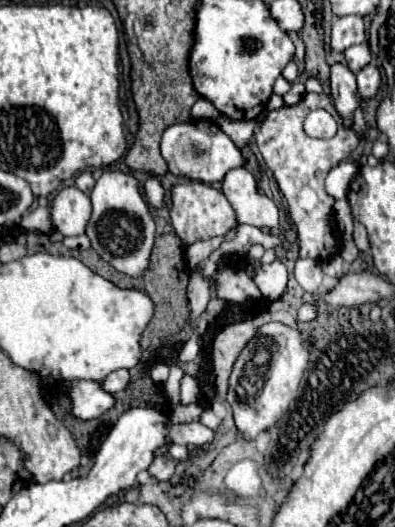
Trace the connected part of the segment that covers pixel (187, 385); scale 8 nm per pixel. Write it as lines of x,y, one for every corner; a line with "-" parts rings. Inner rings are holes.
184,374
182,382
180,382
180,398
182,398
182,404
194,404
198,392
200,392
200,386
198,386
196,378
190,376
190,374

